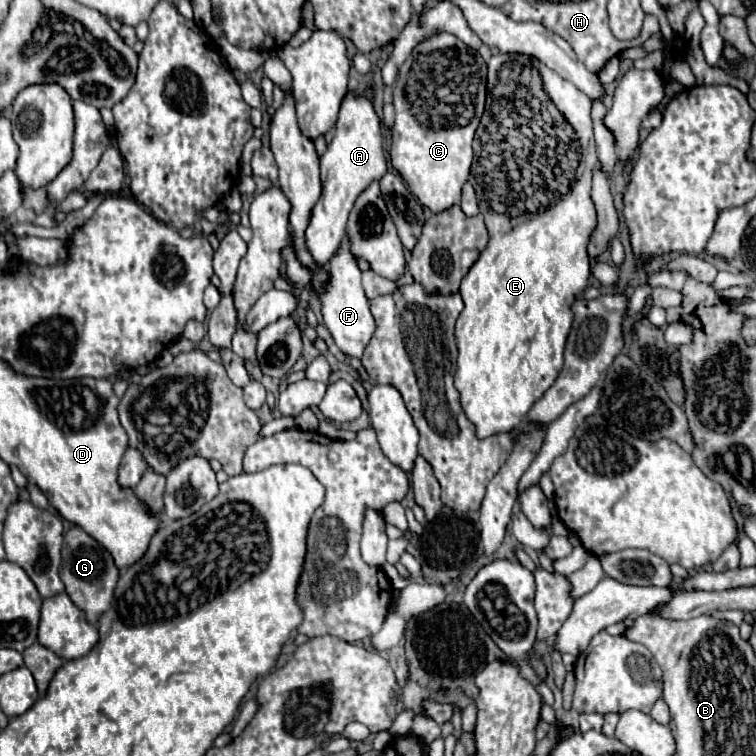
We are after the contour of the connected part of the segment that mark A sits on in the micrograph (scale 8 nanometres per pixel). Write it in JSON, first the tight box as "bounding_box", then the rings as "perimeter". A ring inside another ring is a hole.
{"bounding_box":[305,91,387,265],"perimeter":[[[347,91],[347,95],[341,101],[335,125],[335,137],[331,139],[325,155],[321,157],[323,195],[311,211],[311,221],[305,231],[307,247],[313,259],[317,259],[317,263],[327,265],[329,259],[337,253],[341,239],[345,237],[345,223],[357,195],[371,181],[379,181],[385,173],[387,173],[387,163],[383,155],[381,121],[373,109],[373,101],[365,95],[353,95],[351,91]]]}

